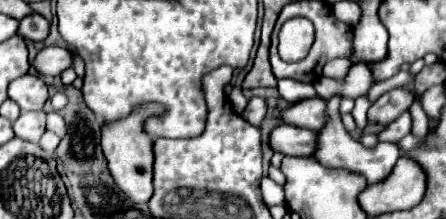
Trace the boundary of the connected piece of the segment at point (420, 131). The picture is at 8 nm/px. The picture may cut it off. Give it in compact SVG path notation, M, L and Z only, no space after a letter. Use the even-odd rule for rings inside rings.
M418 99L414 100L409 108L413 120L411 133L415 136L424 137L429 132L429 119L418 101Z

